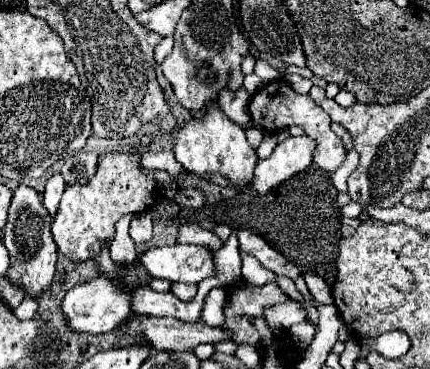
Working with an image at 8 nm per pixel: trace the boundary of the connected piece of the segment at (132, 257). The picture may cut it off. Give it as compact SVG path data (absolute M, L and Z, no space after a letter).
M124 214L124 218L120 218L116 222L116 236L110 242L110 256L116 264L134 264L136 262L136 244L128 234L130 222L132 222L134 214Z

